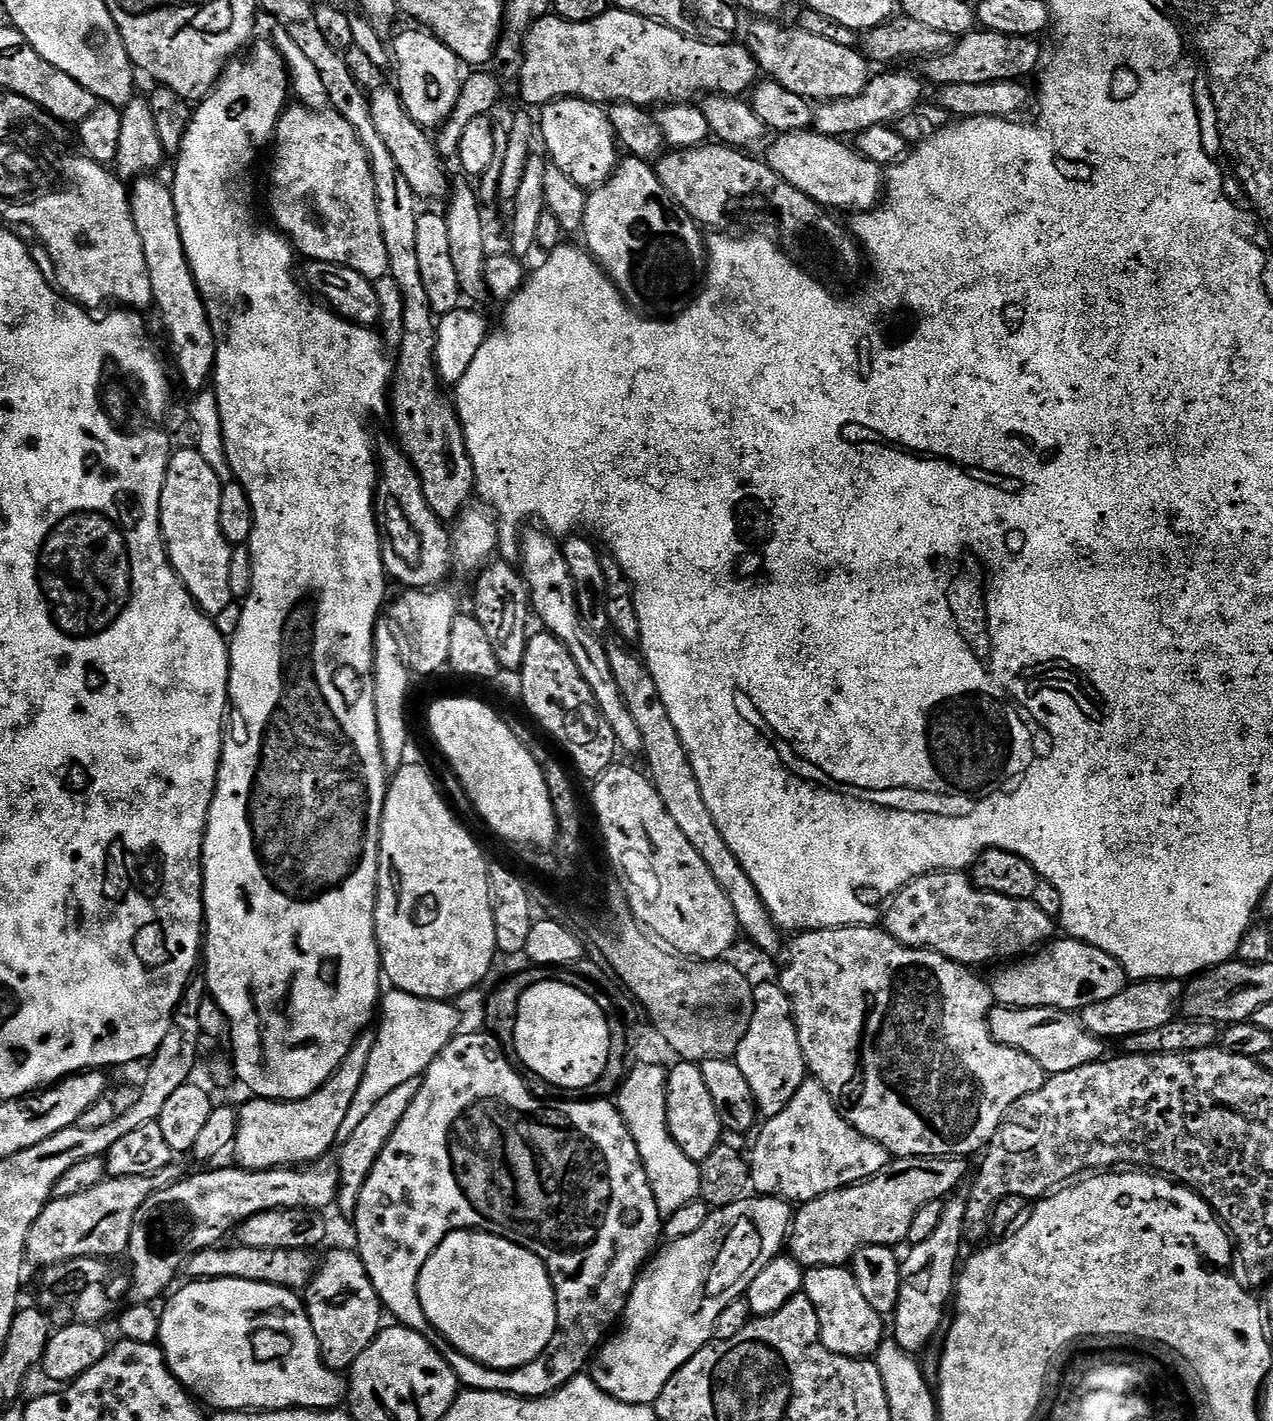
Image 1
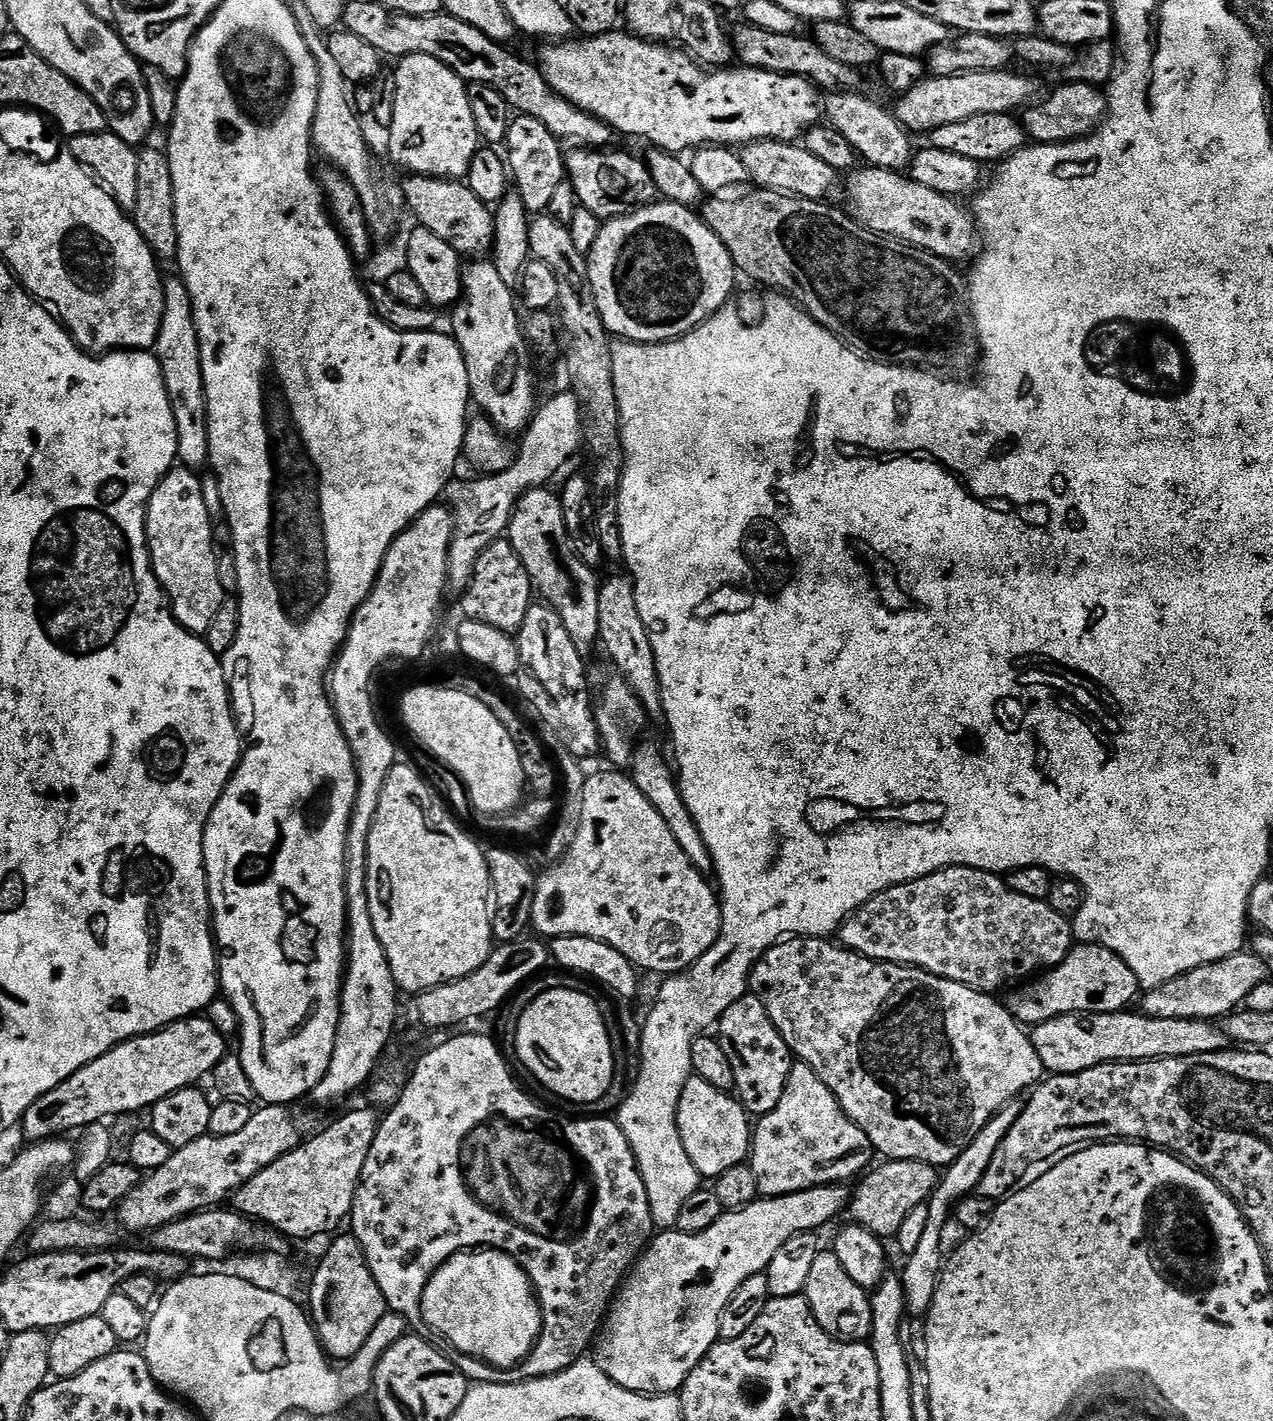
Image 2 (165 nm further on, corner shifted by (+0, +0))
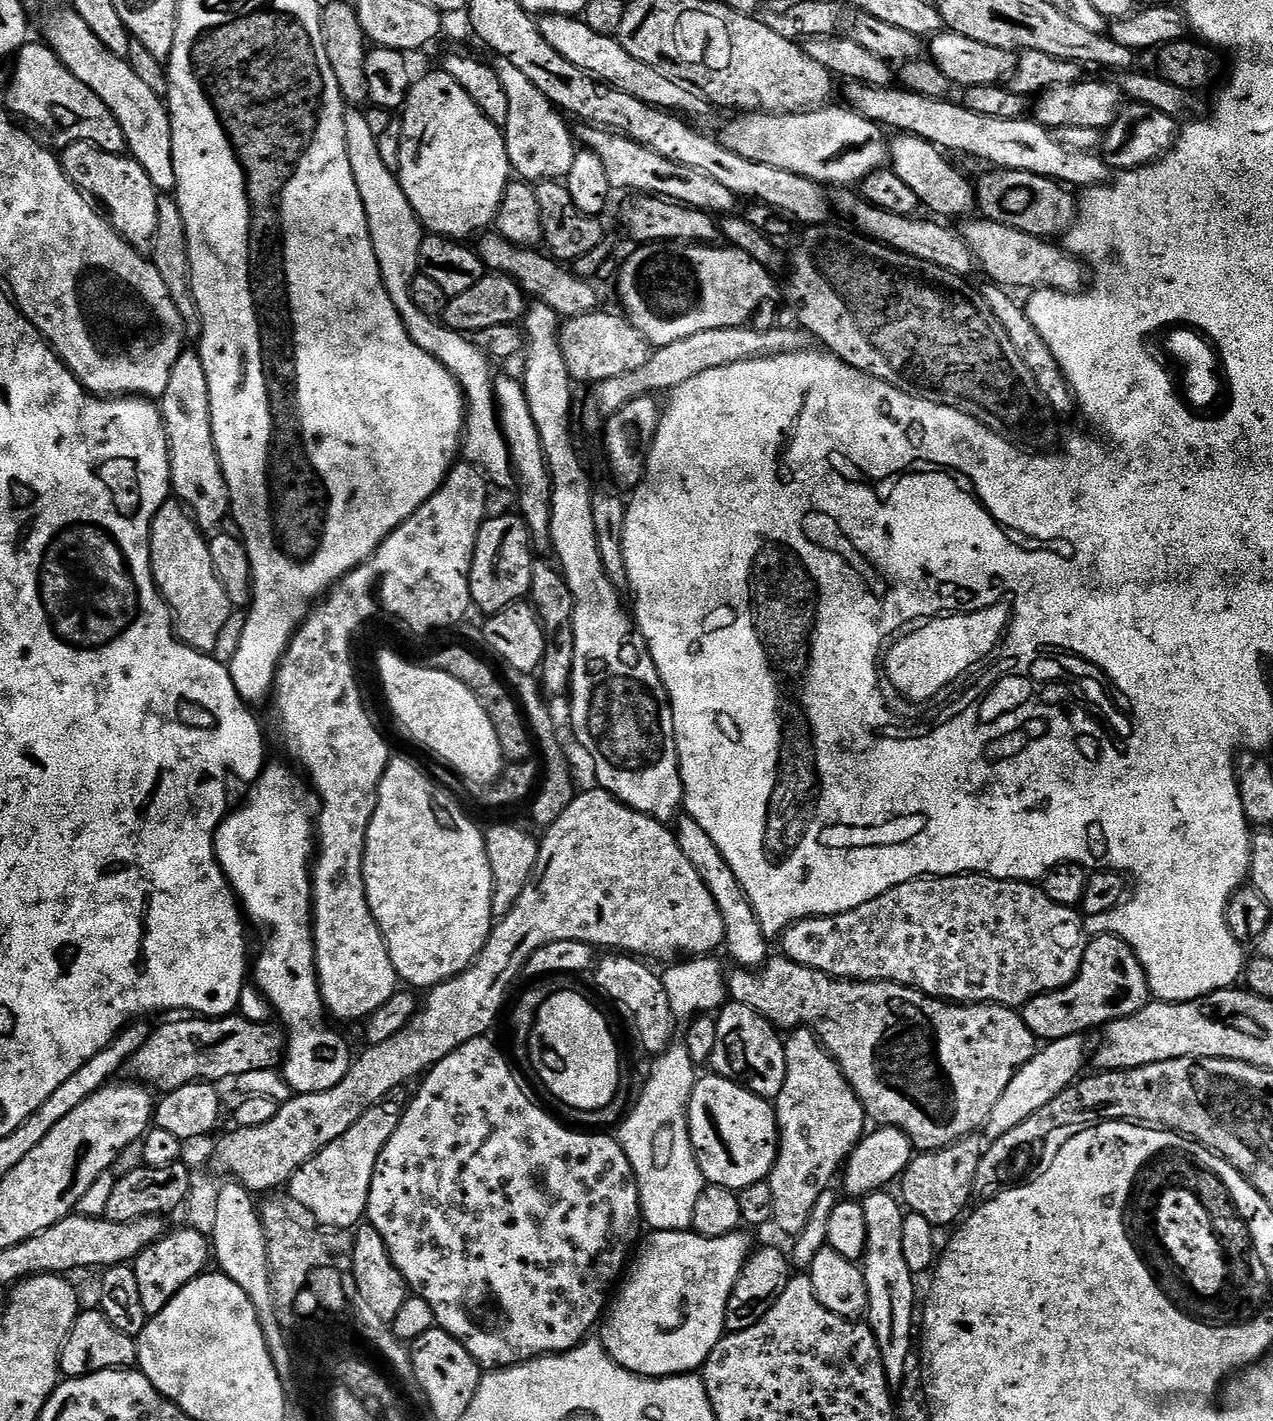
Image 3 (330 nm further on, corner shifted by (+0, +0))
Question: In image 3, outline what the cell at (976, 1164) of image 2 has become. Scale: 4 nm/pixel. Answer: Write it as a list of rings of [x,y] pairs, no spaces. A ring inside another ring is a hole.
[[[1083,1035],[1062,1038],[1045,1043],[1036,1051],[1034,1058],[1030,1058],[1030,1062],[1026,1062],[1026,1066],[1022,1066],[1022,1070],[1018,1070],[1018,1074],[1014,1074],[1014,1078],[1010,1078],[1010,1086],[1006,1086],[1006,1090],[1002,1090],[1002,1098],[998,1098],[994,1110],[990,1110],[990,1118],[984,1124],[983,1135],[989,1141],[993,1141],[1002,1138],[1002,1134],[1010,1134],[1010,1130],[1014,1130],[1014,1126],[1022,1126],[1022,1122],[1026,1122],[1026,1118],[1030,1118],[1030,1114],[1042,1110],[1042,1106],[1046,1106],[1046,1102],[1054,1102],[1054,1098],[1058,1098],[1058,1094],[1062,1094],[1062,1090],[1066,1090],[1081,1079],[1082,1073],[1085,1071],[1085,1069],[1083,1070],[1084,1055],[1087,1052],[1089,1055],[1090,1052],[1090,1048],[1084,1045],[1084,1040]]]

